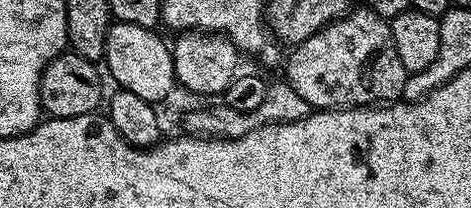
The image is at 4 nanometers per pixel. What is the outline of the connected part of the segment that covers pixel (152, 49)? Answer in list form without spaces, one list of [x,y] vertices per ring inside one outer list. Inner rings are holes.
[[[123,21],[111,24],[106,32],[106,56],[104,69],[115,81],[118,89],[132,91],[132,95],[140,95],[140,99],[151,103],[159,103],[176,89],[174,75],[174,54],[169,44],[162,42],[161,32],[144,27],[136,27]]]

